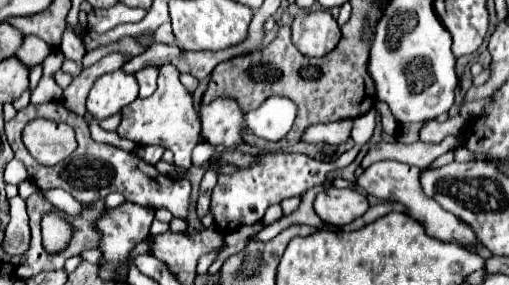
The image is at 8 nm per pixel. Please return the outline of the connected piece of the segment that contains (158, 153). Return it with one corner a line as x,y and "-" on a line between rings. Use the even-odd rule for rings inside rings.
142,146
136,150
136,154
142,160
146,160
148,164
156,164
162,158
162,152
164,152
164,148
158,148
158,146

